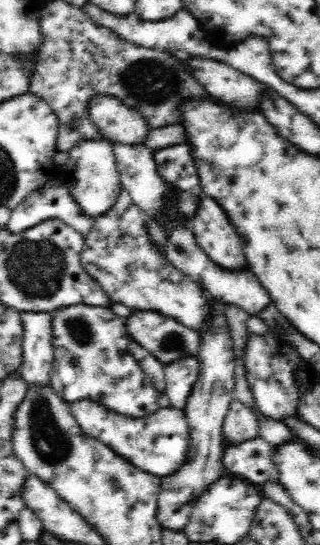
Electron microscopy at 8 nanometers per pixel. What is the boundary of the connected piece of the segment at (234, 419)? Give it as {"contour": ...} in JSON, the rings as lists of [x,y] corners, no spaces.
{"contour":[[[233,400],[222,425],[225,445],[239,446],[259,437],[258,414],[245,404]]]}

